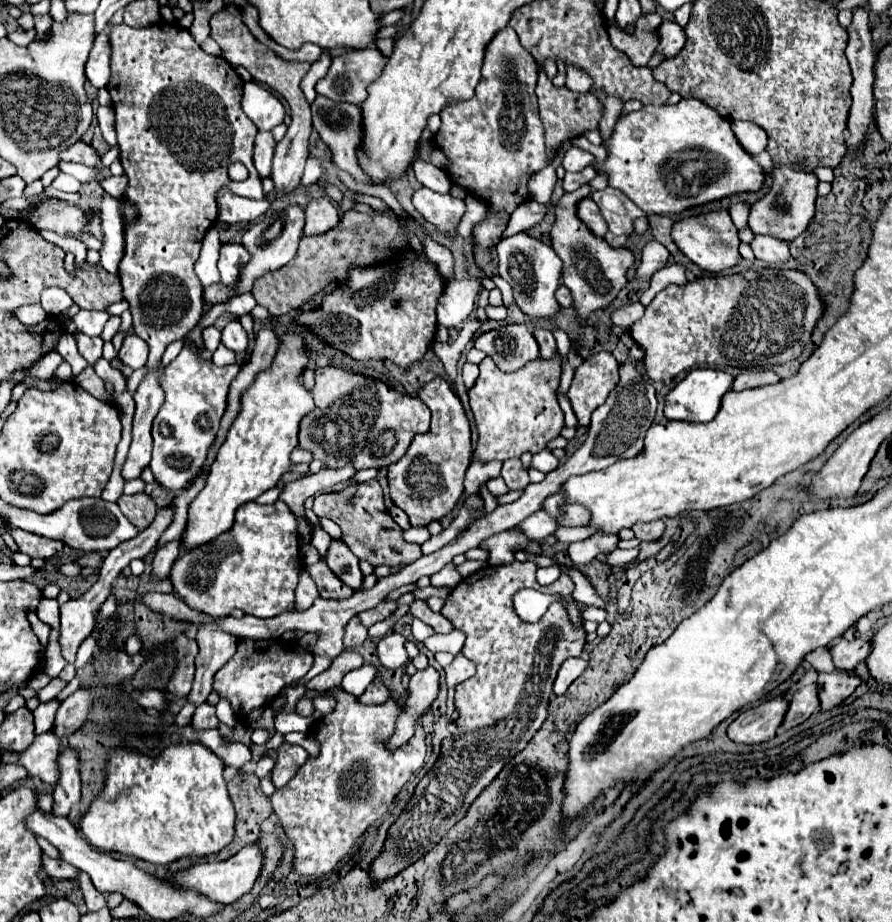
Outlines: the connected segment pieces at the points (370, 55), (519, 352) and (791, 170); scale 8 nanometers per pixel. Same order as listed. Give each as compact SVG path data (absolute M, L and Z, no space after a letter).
M377 47L357 49L333 59L329 73L321 79L315 91L331 101L363 103L367 99L367 87L377 81L387 57Z
M505 325L481 333L473 345L487 353L503 371L521 369L539 355L539 345L525 325Z
M775 163L769 177L773 179L773 183L769 191L759 201L753 203L749 215L749 227L753 229L755 235L767 233L785 241L793 241L807 229L809 221L813 219L819 179L815 177L813 171L803 171L801 165L783 165L783 163L779 165Z

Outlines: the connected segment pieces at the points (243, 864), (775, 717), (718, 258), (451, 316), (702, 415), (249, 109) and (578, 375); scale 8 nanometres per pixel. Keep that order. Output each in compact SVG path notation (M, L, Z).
M247 845L245 849L241 849L239 853L235 853L233 857L229 857L227 861L215 861L215 863L197 863L191 865L187 869L181 869L173 875L167 877L167 881L171 881L173 885L179 885L183 889L191 889L197 891L199 895L211 899L211 901L219 901L219 903L233 903L235 899L239 899L241 895L245 895L261 869L261 851L257 845Z
M785 693L759 703L757 707L743 709L735 721L731 721L727 735L737 743L763 743L775 737L777 727L783 723L787 713Z
M727 209L701 213L701 215L693 215L693 217L675 221L673 241L693 263L697 263L701 269L711 271L711 273L729 269L729 267L737 265L737 261L739 261L739 245L741 245L739 229L733 225Z
M467 279L463 283L449 283L439 297L437 305L437 321L439 325L451 329L469 319L475 309L475 299L479 295L479 281Z
M693 369L681 383L677 383L669 395L665 397L665 417L671 421L689 421L689 423L705 423L711 421L717 411L721 397L729 391L733 377L715 371L715 369Z
M255 81L245 83L241 109L257 125L259 131L271 131L273 127L281 125L285 117L283 103Z
M607 351L591 355L575 369L575 377L571 381L567 397L579 419L579 425L589 425L591 413L607 399L617 381L619 363Z

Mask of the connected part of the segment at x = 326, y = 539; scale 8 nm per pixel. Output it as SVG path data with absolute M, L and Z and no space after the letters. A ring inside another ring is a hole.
M305 517L305 521L311 525L311 541L309 543L315 545L321 551L321 559L325 559L325 551L327 551L329 543L331 543L331 537L321 527L317 527L315 523L311 523L307 517Z

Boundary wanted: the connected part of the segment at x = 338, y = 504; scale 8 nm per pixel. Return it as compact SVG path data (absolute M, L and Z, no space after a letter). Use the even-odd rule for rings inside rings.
M377 479L359 483L357 487L347 487L337 493L321 493L315 497L313 511L317 517L333 519L341 527L343 541L347 541L351 551L371 565L407 565L423 557L421 545L407 543L403 539L403 529L391 519L389 511L385 509L383 491Z

